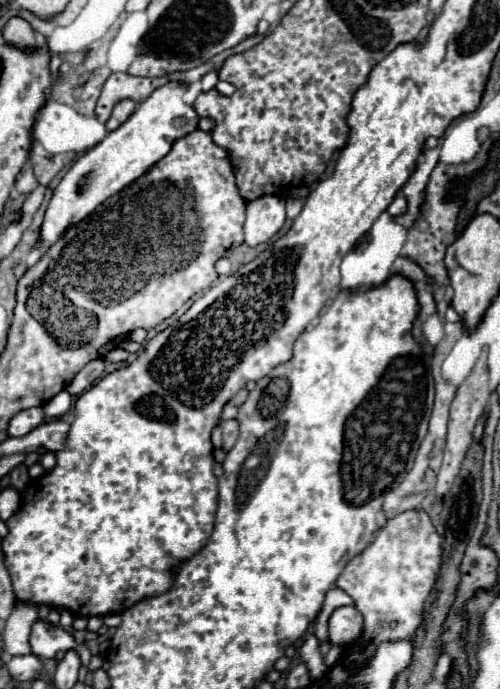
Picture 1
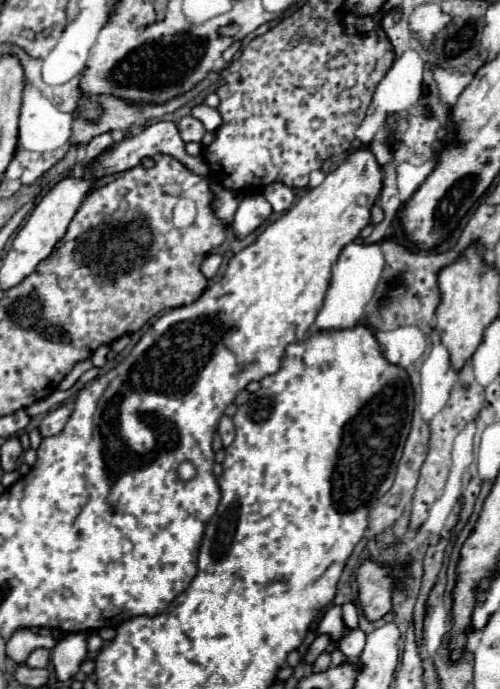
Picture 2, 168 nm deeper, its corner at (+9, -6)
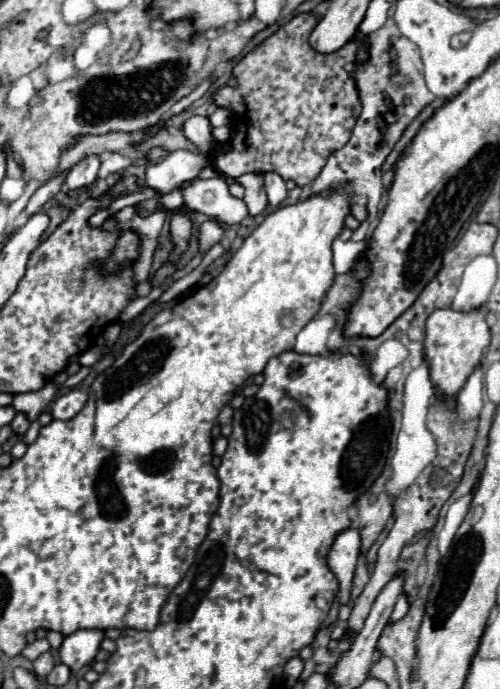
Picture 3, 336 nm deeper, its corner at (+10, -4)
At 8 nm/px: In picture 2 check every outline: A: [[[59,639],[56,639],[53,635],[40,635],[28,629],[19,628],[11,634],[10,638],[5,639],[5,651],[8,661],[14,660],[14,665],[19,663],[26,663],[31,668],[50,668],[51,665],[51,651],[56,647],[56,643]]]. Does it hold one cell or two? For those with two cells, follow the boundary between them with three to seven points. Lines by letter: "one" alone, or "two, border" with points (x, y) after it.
A: two, border (50, 651), (45, 647), (36, 647), (27, 656), (25, 662)

